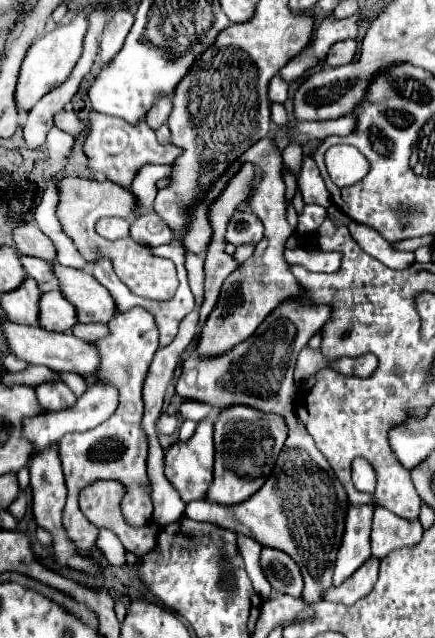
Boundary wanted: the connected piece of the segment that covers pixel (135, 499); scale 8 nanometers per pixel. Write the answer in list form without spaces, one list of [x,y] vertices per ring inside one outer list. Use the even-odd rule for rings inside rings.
[[[134,307],[124,315],[116,315],[108,323],[110,333],[102,339],[96,339],[92,345],[100,357],[100,369],[92,375],[84,375],[88,385],[112,385],[118,391],[118,409],[110,419],[100,423],[98,427],[84,433],[68,433],[58,443],[58,455],[62,461],[62,471],[68,487],[68,499],[63,509],[63,525],[68,537],[76,543],[80,551],[88,551],[94,547],[98,527],[88,523],[88,519],[78,509],[78,493],[82,487],[96,479],[120,479],[126,485],[126,495],[122,503],[124,517],[132,525],[144,525],[152,519],[152,499],[150,499],[150,483],[146,477],[146,439],[140,431],[140,415],[144,411],[140,399],[140,383],[148,371],[148,363],[152,361],[158,349],[158,331],[152,315],[148,311]]]

